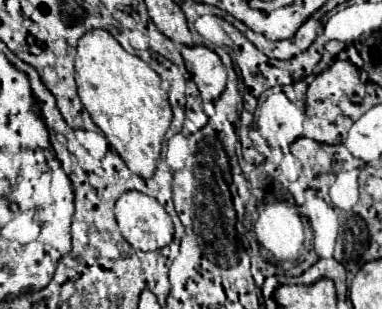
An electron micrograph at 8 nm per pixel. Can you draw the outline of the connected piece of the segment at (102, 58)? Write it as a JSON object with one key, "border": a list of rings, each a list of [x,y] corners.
{"border":[[[90,31],[76,47],[74,79],[76,93],[98,133],[116,149],[134,175],[150,179],[162,153],[164,133],[172,123],[172,107],[156,71],[126,53],[108,31]]]}

